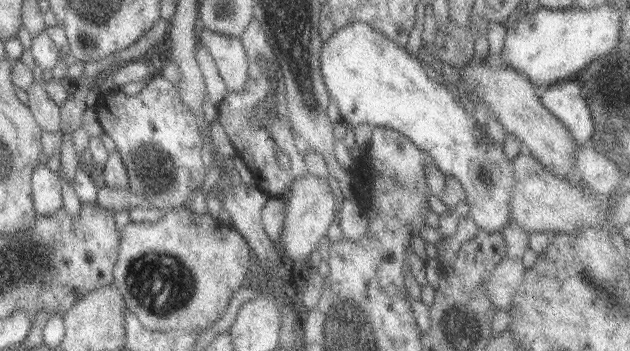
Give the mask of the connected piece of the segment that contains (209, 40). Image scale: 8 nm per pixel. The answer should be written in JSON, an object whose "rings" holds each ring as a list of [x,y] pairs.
{"rings":[[[202,29],[196,44],[211,55],[226,92],[231,94],[245,89],[248,61],[239,39]]]}

